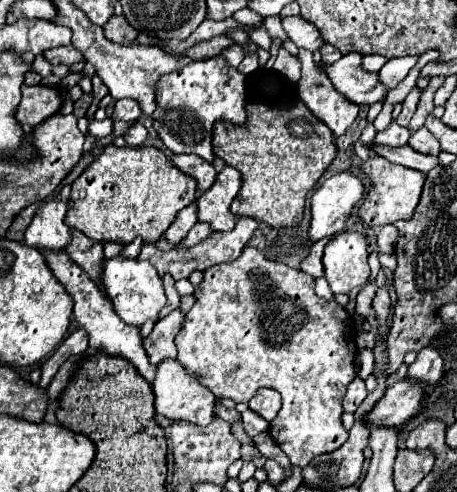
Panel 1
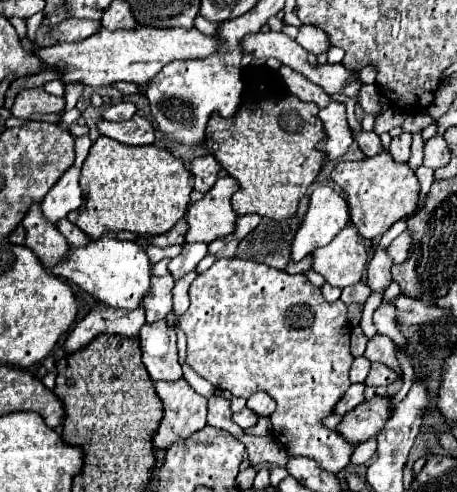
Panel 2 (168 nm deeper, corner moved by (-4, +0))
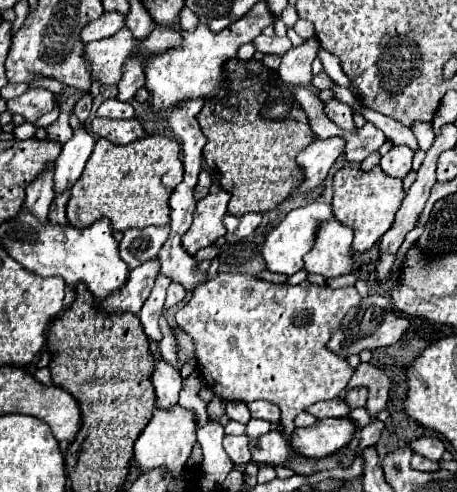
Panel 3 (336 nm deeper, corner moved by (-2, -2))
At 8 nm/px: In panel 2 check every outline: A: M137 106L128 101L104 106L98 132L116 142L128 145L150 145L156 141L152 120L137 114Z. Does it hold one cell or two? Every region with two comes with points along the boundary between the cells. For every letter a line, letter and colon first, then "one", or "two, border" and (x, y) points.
A: two, border (136, 114), (124, 121), (103, 119)

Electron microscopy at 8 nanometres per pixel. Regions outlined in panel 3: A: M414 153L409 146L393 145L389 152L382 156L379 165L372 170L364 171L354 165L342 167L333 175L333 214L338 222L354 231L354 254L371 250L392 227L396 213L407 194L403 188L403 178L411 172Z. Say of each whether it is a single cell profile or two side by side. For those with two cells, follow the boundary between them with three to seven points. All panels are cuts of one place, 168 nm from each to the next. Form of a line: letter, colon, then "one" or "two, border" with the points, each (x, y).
A: two, border (379, 164), (381, 169), (389, 175), (402, 179)

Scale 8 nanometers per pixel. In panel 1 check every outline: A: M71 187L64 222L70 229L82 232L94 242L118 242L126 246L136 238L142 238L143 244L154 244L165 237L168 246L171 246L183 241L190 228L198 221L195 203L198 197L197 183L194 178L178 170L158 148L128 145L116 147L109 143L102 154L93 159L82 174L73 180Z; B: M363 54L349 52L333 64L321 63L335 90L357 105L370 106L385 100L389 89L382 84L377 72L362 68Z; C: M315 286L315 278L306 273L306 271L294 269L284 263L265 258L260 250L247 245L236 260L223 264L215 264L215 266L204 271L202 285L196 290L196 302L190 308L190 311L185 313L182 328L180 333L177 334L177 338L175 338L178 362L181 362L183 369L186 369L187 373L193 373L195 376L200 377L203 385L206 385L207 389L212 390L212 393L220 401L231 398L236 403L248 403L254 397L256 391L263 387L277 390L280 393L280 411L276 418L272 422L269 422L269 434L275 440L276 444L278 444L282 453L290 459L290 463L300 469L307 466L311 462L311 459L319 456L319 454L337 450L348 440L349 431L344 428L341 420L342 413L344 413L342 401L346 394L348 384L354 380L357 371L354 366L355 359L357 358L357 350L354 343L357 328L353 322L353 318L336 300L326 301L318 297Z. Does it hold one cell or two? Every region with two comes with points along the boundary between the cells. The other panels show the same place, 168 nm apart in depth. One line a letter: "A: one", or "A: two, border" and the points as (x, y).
A: two, border (194, 203), (186, 205), (173, 218), (163, 236)
B: one
C: one

